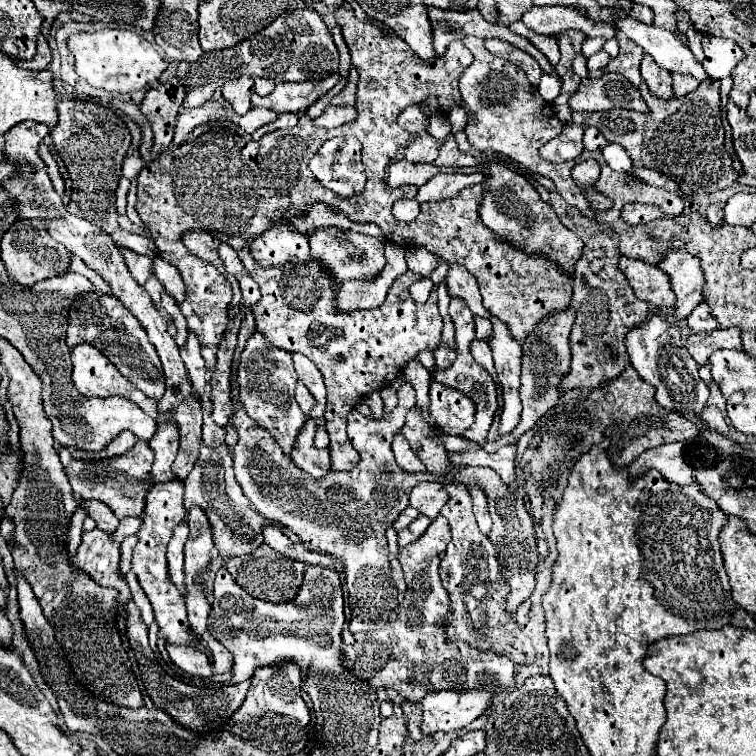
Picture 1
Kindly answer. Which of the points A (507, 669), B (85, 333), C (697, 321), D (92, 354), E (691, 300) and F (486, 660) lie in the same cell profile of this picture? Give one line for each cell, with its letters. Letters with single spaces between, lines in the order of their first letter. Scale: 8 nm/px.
A F
B
C
D
E

